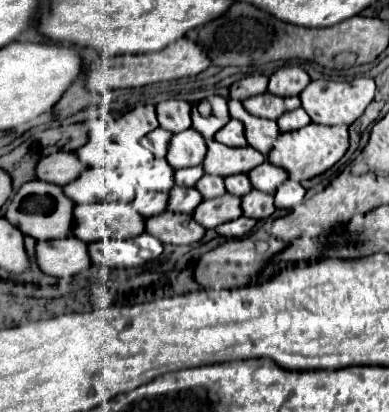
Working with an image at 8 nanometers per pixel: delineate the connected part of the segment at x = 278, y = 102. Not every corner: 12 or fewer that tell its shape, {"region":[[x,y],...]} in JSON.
{"region":[[270,92],[242,104],[254,116],[278,120],[300,106],[298,96],[282,98]]}

